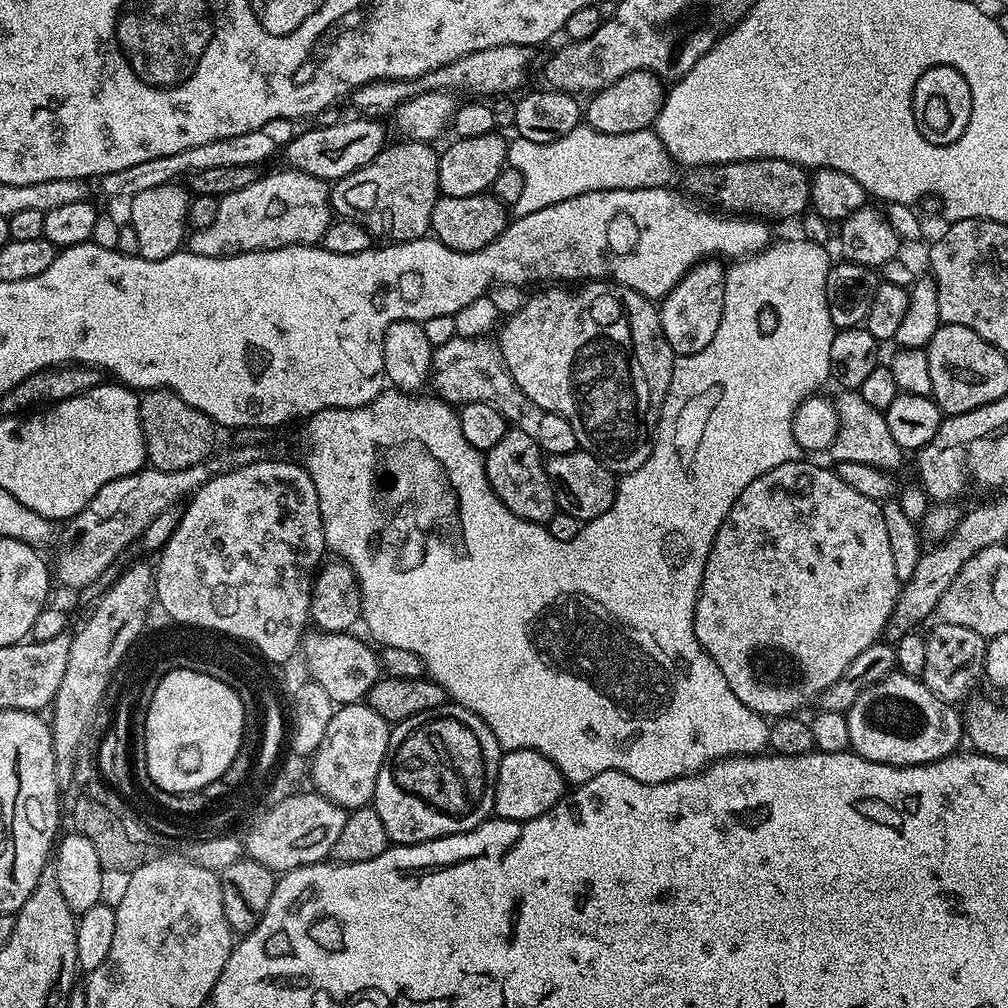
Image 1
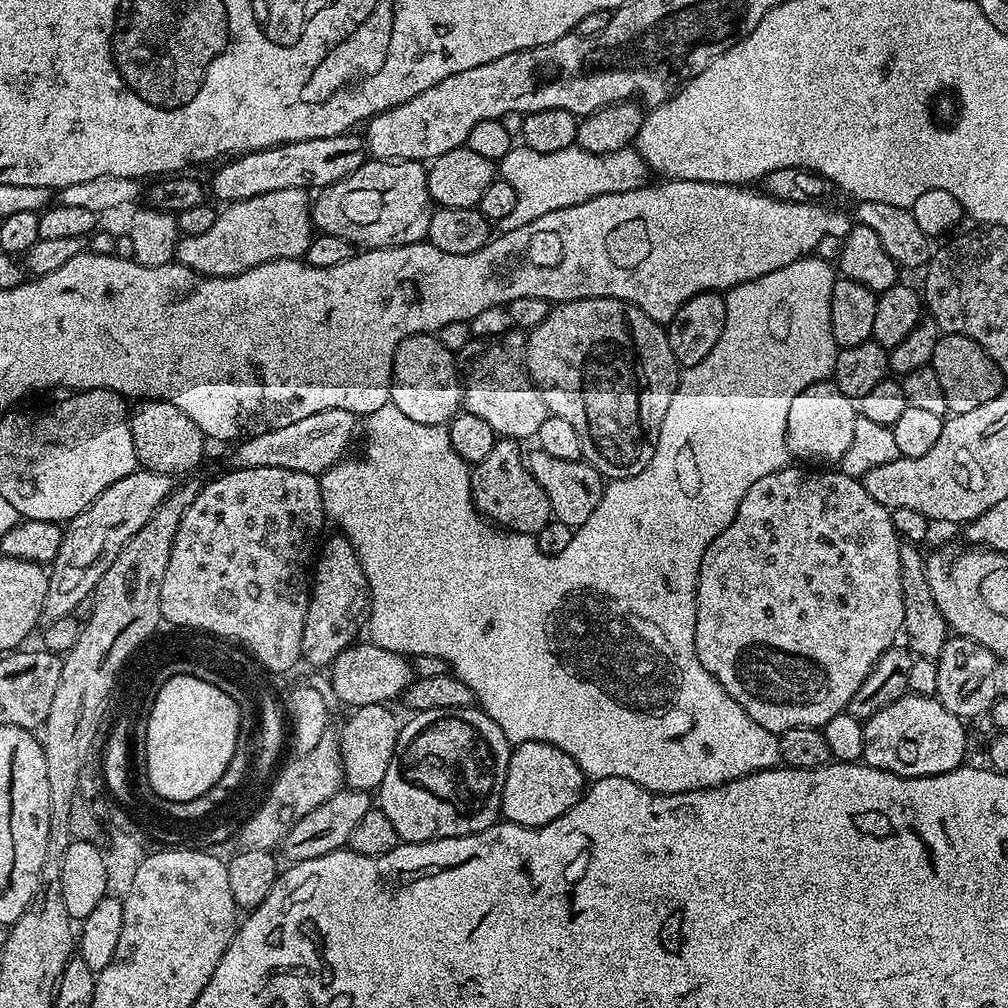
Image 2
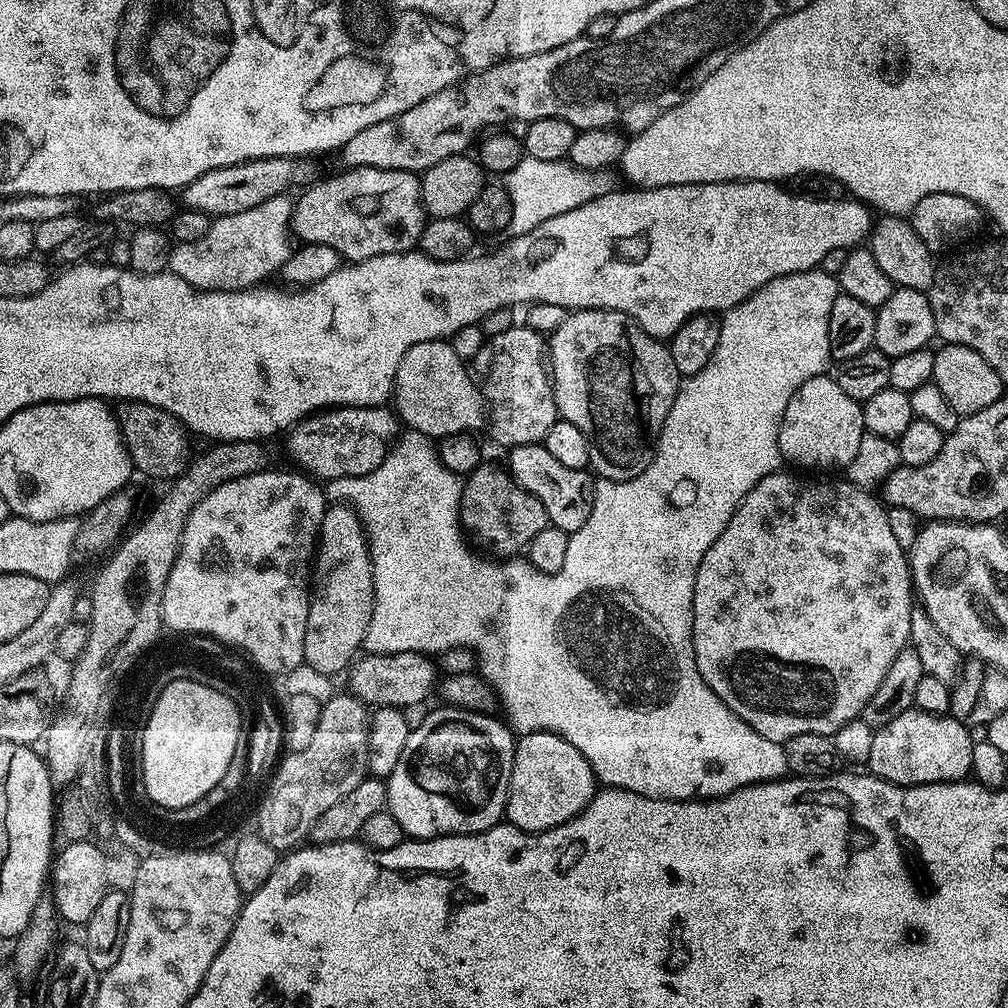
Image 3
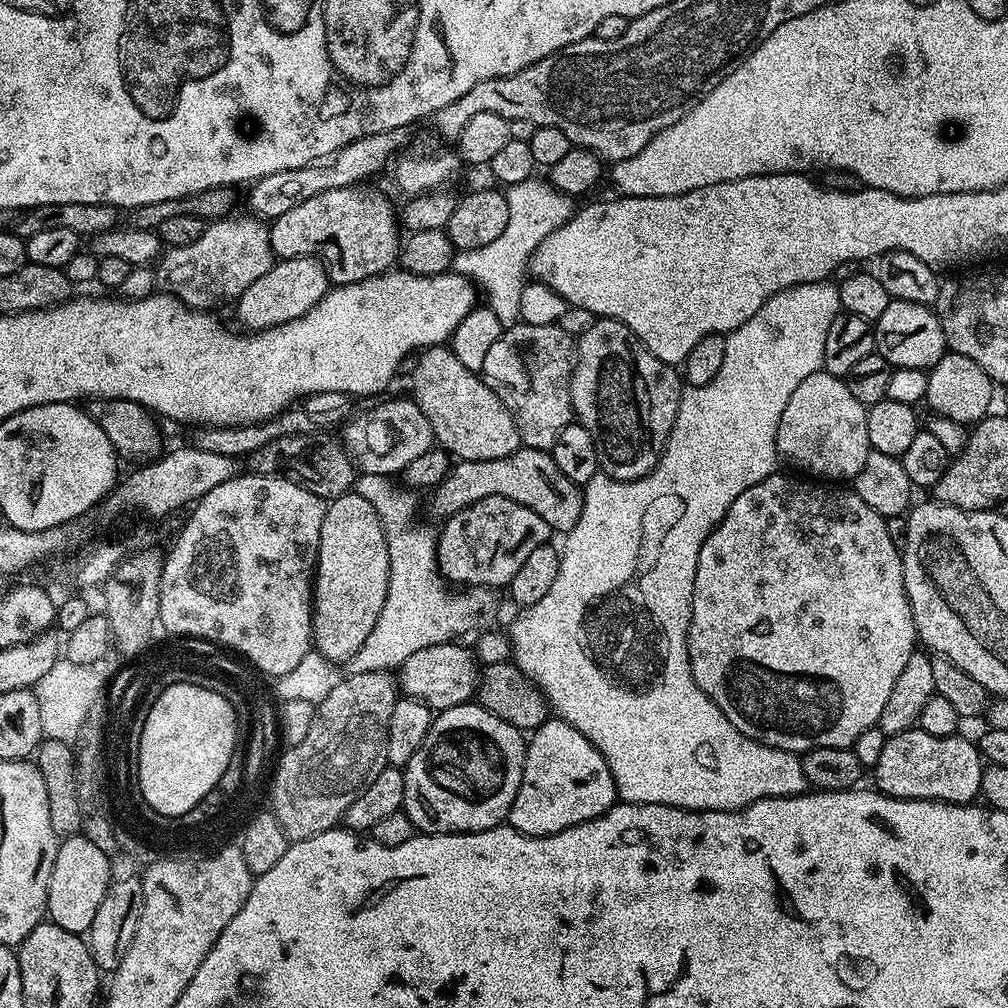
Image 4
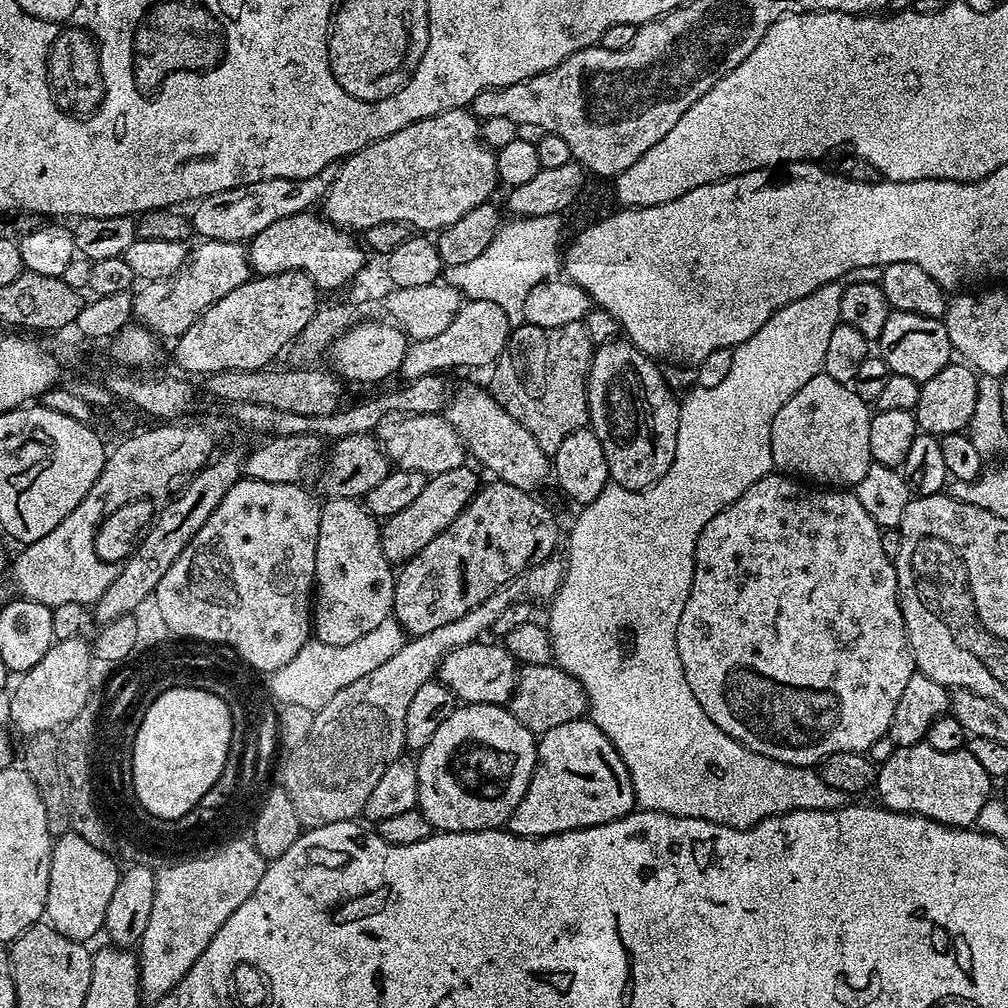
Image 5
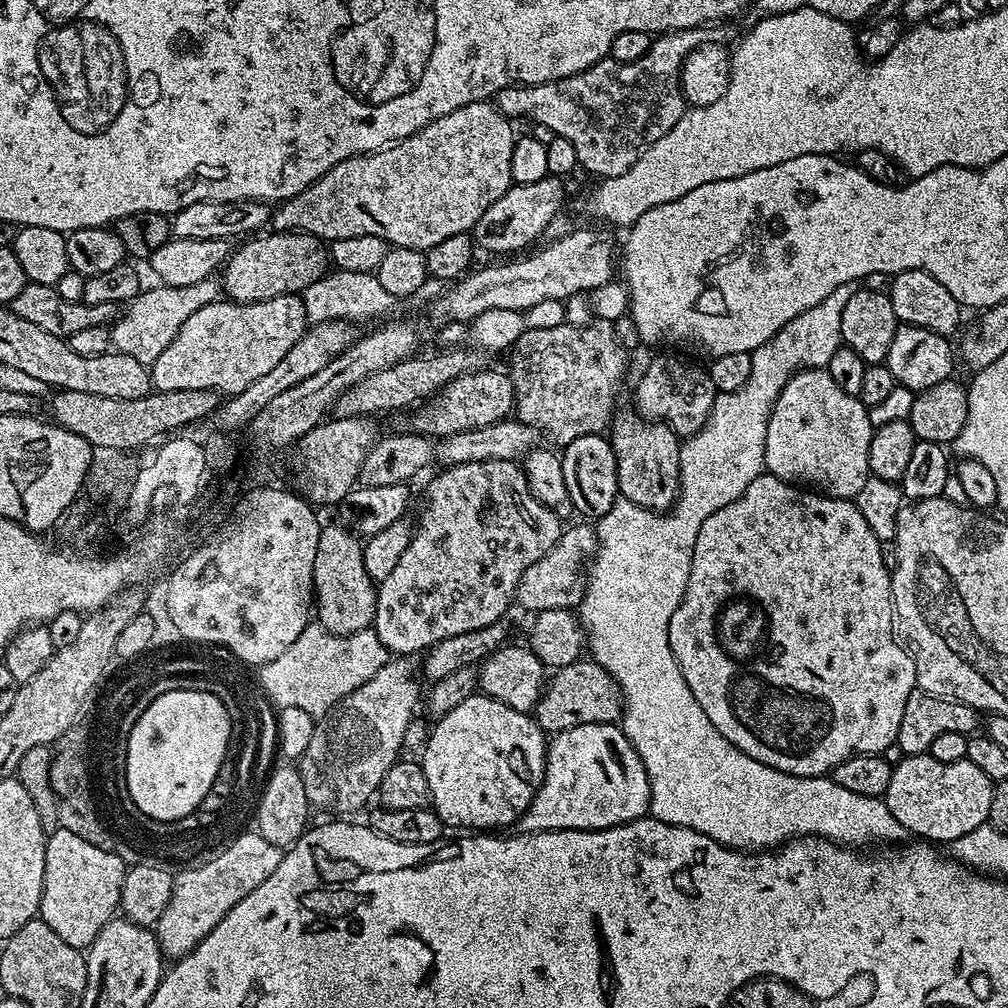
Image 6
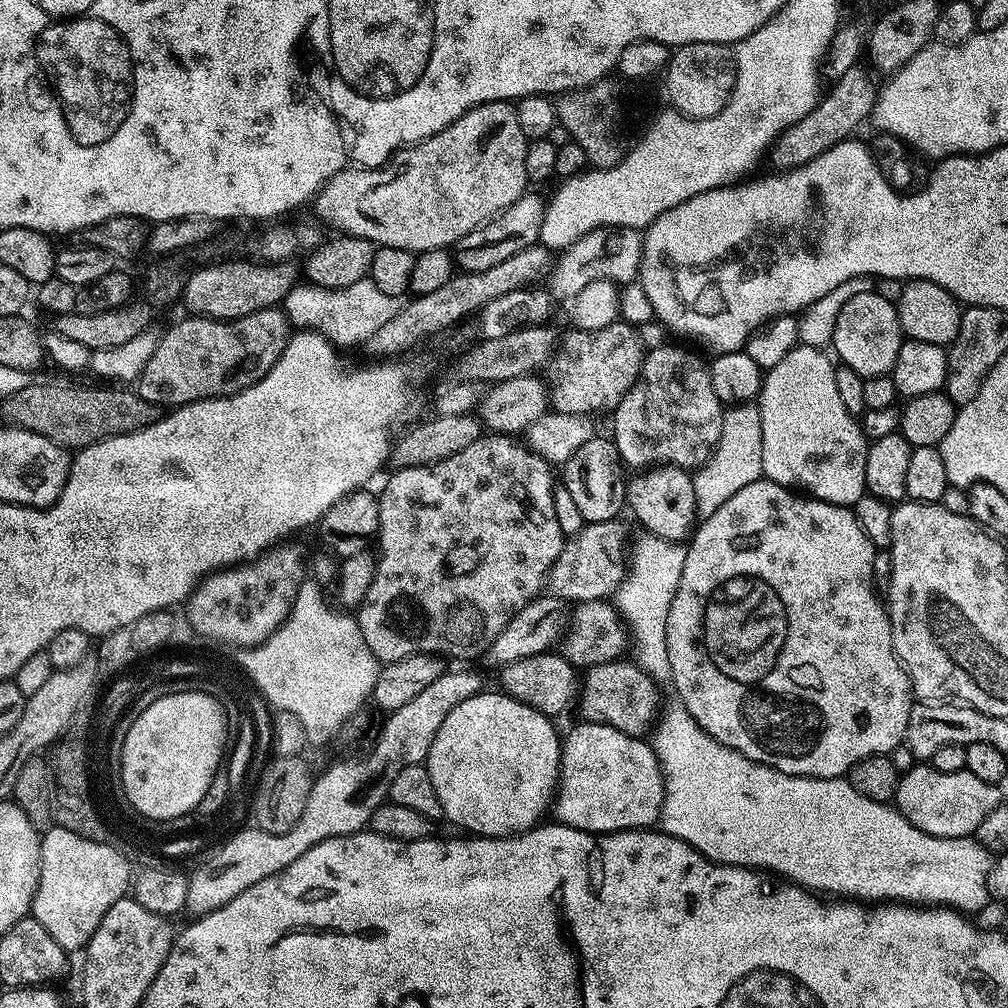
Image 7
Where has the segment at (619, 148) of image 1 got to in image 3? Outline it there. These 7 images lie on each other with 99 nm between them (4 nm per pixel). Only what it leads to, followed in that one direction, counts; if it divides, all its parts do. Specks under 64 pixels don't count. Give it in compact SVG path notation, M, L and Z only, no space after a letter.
M525 157L522 162L514 166L514 170L505 173L502 183L510 194L511 216L503 235L507 239L521 236L534 230L549 218L567 210L577 209L594 198L605 196L614 190L615 184L610 178L609 171L590 172L574 167L566 160L554 162L543 161L538 158Z

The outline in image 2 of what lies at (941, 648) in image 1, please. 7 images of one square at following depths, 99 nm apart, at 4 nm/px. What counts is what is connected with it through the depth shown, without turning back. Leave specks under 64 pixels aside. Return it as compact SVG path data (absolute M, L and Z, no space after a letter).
M949 635L942 646L940 655L935 657L938 670L938 690L935 699L940 701L950 714L959 716L961 720L971 721L971 716L980 716L991 709L998 696L997 689L997 653L991 652L977 640L965 636Z

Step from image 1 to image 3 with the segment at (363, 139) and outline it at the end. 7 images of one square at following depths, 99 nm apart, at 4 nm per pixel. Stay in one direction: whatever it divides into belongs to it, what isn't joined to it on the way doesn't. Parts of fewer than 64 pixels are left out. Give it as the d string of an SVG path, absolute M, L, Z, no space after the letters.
M279 156L273 160L248 160L244 164L222 166L218 170L206 170L194 182L179 189L178 196L184 199L184 208L198 210L210 217L242 214L242 210L250 210L270 198L281 195L284 187L292 180L293 161L287 156Z

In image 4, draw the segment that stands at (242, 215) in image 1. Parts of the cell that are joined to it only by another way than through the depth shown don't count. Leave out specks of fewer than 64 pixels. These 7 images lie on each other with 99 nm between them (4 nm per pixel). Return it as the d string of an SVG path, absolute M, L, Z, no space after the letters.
M251 214L243 215L238 220L211 221L198 242L168 248L155 265L157 285L193 310L212 310L215 304L239 300L241 294L254 286L274 263L269 225Z

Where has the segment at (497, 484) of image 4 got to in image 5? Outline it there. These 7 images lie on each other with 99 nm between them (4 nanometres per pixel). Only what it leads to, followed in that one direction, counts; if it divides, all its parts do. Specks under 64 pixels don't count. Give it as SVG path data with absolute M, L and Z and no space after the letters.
M472 466L446 470L437 476L428 476L426 486L422 486L422 494L406 506L406 510L398 510L398 514L387 517L383 521L380 529L380 541L382 542L382 554L393 566L403 566L408 563L410 558L414 558L423 548L430 546L468 503L476 497L478 489L481 487L482 480L476 477L477 469Z

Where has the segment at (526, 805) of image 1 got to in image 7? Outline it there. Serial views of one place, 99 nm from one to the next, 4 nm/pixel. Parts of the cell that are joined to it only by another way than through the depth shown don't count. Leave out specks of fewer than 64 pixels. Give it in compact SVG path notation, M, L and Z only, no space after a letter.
M577 722L572 729L562 736L560 745L560 779L556 786L556 795L554 797L554 812L556 808L555 819L559 823L577 828L583 832L625 832L631 828L652 828L659 821L662 802L664 801L664 775L660 773L660 763L656 758L656 752L653 751L651 743L647 739L637 738L630 734L624 734L621 730L615 729L614 726L604 724L591 724L587 722Z

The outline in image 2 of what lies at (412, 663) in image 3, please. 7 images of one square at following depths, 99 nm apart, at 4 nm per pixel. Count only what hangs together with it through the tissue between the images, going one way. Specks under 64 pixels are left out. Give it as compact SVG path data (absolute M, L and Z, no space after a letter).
M353 642L331 663L333 694L352 710L371 704L387 705L395 696L403 697L414 679L411 663L401 653L379 648L371 642L360 643Z

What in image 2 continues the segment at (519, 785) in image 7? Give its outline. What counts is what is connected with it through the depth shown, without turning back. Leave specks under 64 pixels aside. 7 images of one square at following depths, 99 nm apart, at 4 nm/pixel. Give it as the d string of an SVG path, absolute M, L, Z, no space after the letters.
M476 706L426 710L411 718L405 724L403 721L396 733L396 749L378 789L378 806L390 818L390 826L398 830L401 841L421 844L427 840L469 836L497 823L501 819L502 786L512 753L506 734Z

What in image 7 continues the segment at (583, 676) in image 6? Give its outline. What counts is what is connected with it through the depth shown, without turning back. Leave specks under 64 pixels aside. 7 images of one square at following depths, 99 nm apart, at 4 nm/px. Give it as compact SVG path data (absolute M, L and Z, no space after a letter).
M617 659L612 662L594 665L585 671L584 694L579 697L580 714L583 721L591 724L614 726L624 734L641 737L644 730L651 727L658 714L657 683L639 665L631 661Z

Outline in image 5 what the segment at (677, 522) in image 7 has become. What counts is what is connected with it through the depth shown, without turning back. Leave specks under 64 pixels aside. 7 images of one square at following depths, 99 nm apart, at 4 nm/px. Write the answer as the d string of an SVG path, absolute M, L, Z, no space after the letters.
M627 338L609 339L607 343L599 345L592 353L592 366L588 374L588 424L598 438L598 442L602 442L602 454L606 454L606 466L611 483L635 492L641 492L643 488L654 486L654 482L663 478L666 470L670 470L670 466L674 462L674 446L678 446L678 418L680 417L681 401L672 397L672 392L668 389L668 384L664 381L659 367L661 368L661 365L653 357L647 356L641 348L633 346L631 340Z

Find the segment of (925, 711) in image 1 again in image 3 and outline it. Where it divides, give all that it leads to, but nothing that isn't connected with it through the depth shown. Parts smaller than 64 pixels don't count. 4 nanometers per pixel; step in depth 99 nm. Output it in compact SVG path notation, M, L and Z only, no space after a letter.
M913 706L898 714L898 718L886 722L886 726L876 729L874 743L870 745L867 771L903 788L969 779L974 736L968 732L971 732L969 725L953 720L951 715L934 716Z

